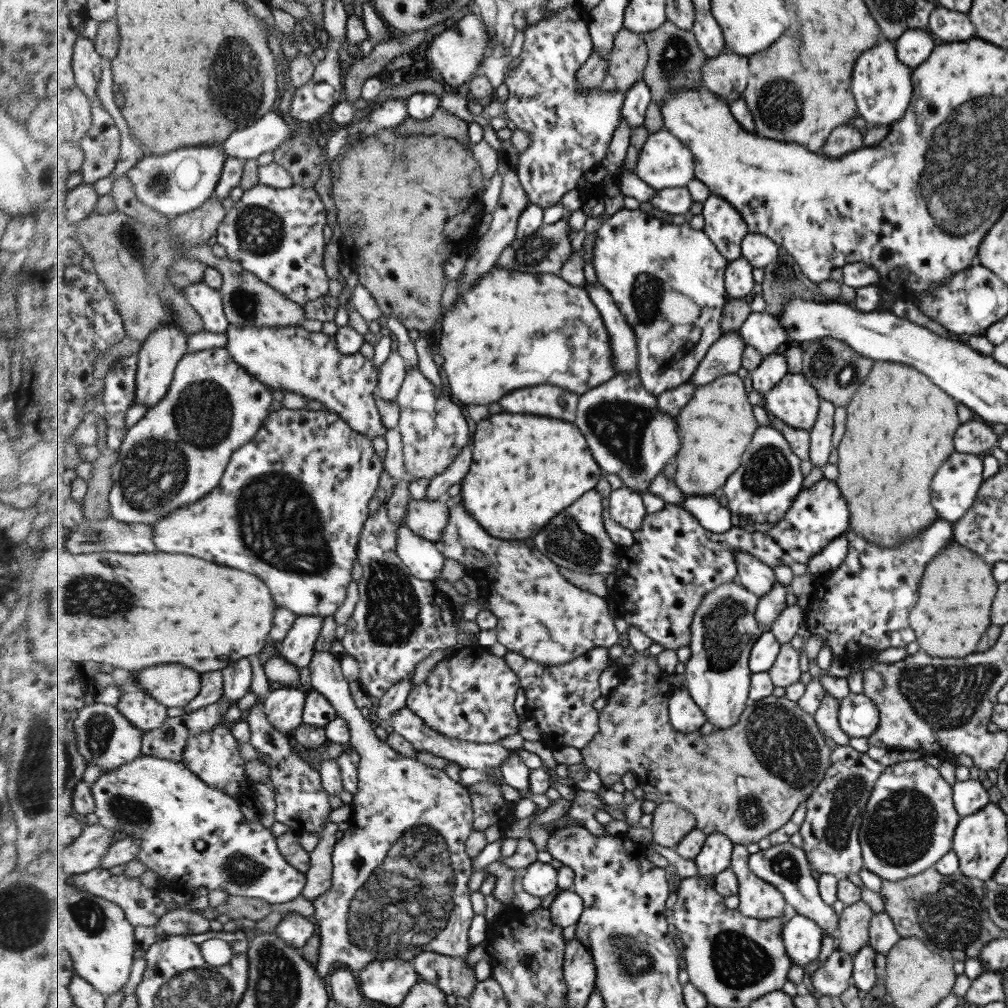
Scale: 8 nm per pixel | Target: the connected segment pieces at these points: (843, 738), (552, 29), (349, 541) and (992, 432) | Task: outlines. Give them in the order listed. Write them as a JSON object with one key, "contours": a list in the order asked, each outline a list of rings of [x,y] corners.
{"contours":[[[[823,690],[823,698],[815,709],[815,722],[822,736],[829,738],[835,745],[847,745],[849,738],[843,733],[843,730],[839,729],[839,723],[837,723],[838,702],[837,698],[833,698],[831,694]]],[[[582,5],[567,6],[544,18],[538,23],[529,25],[524,31],[525,40],[521,55],[521,62],[517,69],[507,73],[505,84],[508,87],[506,112],[517,129],[531,134],[531,145],[518,157],[517,170],[519,179],[529,195],[531,202],[543,208],[551,207],[571,190],[578,189],[579,182],[587,170],[596,167],[607,158],[611,142],[617,128],[620,128],[624,117],[622,108],[626,98],[626,91],[617,87],[597,89],[577,89],[578,72],[583,68],[596,48],[590,33],[591,12]]],[[[319,406],[305,409],[281,408],[267,416],[266,422],[263,422],[261,430],[251,442],[247,442],[245,446],[235,450],[230,459],[230,466],[223,476],[222,484],[213,493],[207,494],[205,500],[199,502],[199,506],[187,506],[187,510],[179,510],[179,514],[173,514],[167,518],[163,517],[159,523],[153,525],[156,535],[155,545],[163,552],[193,554],[193,556],[205,558],[209,562],[215,562],[215,564],[223,564],[223,566],[251,572],[251,574],[263,578],[263,582],[267,582],[267,586],[271,586],[271,594],[273,594],[274,602],[278,607],[291,610],[298,616],[321,616],[321,618],[326,619],[337,614],[347,598],[347,586],[353,580],[351,574],[353,574],[355,562],[358,560],[359,542],[367,520],[370,518],[369,500],[376,496],[375,492],[377,492],[384,474],[383,461],[375,452],[372,439],[353,429],[339,413]]],[[[971,419],[955,429],[952,444],[957,452],[984,456],[991,454],[997,439],[997,428]]]]}

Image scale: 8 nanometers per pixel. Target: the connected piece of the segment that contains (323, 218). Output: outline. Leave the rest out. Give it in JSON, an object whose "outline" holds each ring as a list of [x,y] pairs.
{"outline":[[[259,184],[246,190],[241,200],[231,208],[218,228],[216,238],[231,260],[239,262],[246,270],[253,271],[263,279],[263,282],[271,284],[275,290],[279,290],[293,302],[305,306],[329,294],[329,276],[323,266],[325,246],[327,246],[323,228],[327,226],[327,222],[329,222],[329,212],[314,187],[303,188],[300,185],[293,185],[288,189],[280,189]]]}

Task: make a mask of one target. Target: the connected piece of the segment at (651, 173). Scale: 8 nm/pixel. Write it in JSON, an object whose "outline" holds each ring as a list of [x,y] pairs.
{"outline":[[[662,130],[648,135],[638,155],[635,171],[647,184],[657,190],[687,187],[696,178],[696,162],[690,146],[675,134]]]}

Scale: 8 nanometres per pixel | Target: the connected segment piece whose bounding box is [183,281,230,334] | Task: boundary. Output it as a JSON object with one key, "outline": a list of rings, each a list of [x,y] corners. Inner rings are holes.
{"outline":[[[199,281],[183,288],[183,294],[191,306],[194,306],[195,310],[202,315],[207,331],[227,334],[230,322],[223,308],[220,289],[215,289],[204,281]]]}

